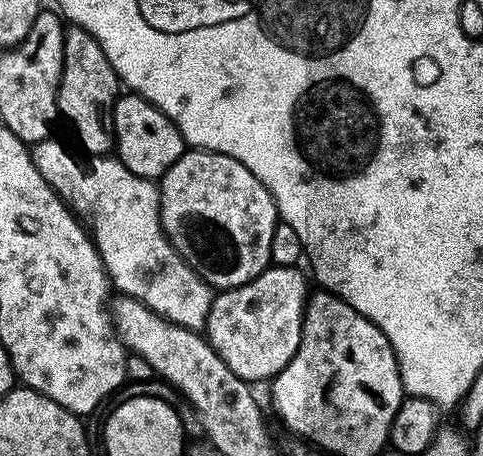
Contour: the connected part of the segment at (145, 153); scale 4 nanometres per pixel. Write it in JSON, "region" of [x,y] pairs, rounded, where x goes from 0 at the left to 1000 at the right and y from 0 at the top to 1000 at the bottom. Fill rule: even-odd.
{"region":[[[277,200],[240,213],[238,235],[230,241],[230,281],[238,294],[236,342],[286,388],[335,388],[383,331],[375,287],[366,287],[366,279],[325,232]]]}

